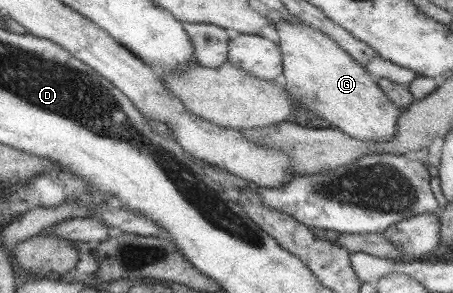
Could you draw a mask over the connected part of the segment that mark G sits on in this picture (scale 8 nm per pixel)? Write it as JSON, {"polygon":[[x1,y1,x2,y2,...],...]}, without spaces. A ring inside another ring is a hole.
{"polygon":[[279,20,274,24,278,33,278,46,281,54,282,73,280,79,285,79,287,87,285,91,297,103,300,108,311,111,315,115,327,121,332,128,339,129,342,133,358,140,375,140,382,142,395,135,395,127,399,115,403,109,397,108,387,100,387,97,376,84,376,78,369,75,368,71,361,67,344,49,341,49,335,41,322,31,313,29,301,21,288,22]]}

